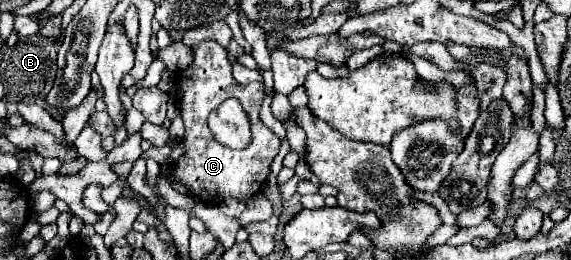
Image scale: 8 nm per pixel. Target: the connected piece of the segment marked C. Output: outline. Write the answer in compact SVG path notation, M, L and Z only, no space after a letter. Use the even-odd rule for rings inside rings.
M214 40L200 42L198 46L192 48L192 54L194 54L192 64L178 76L178 88L182 92L178 108L184 120L184 138L182 138L184 154L176 162L172 162L170 180L182 184L192 196L196 196L204 204L218 204L228 196L236 200L246 200L262 190L270 174L270 164L280 152L280 138L260 120L264 84L260 82L238 84L232 76L228 52ZM226 98L236 98L248 110L248 118L252 124L252 142L248 144L248 148L230 150L228 146L216 142L206 124L208 114L216 110Z

